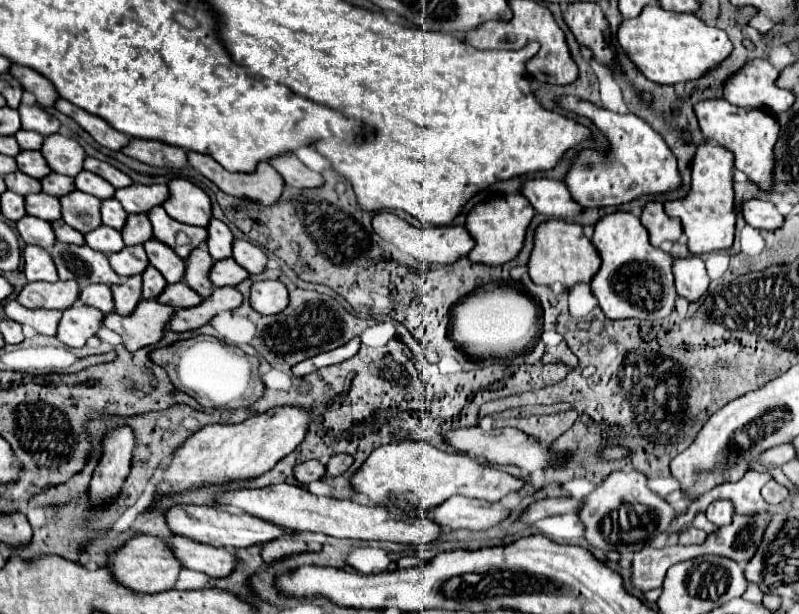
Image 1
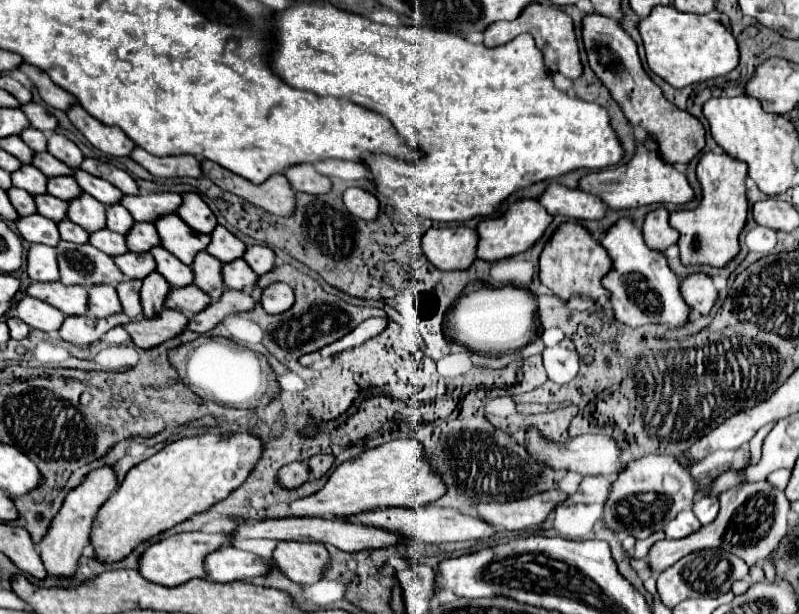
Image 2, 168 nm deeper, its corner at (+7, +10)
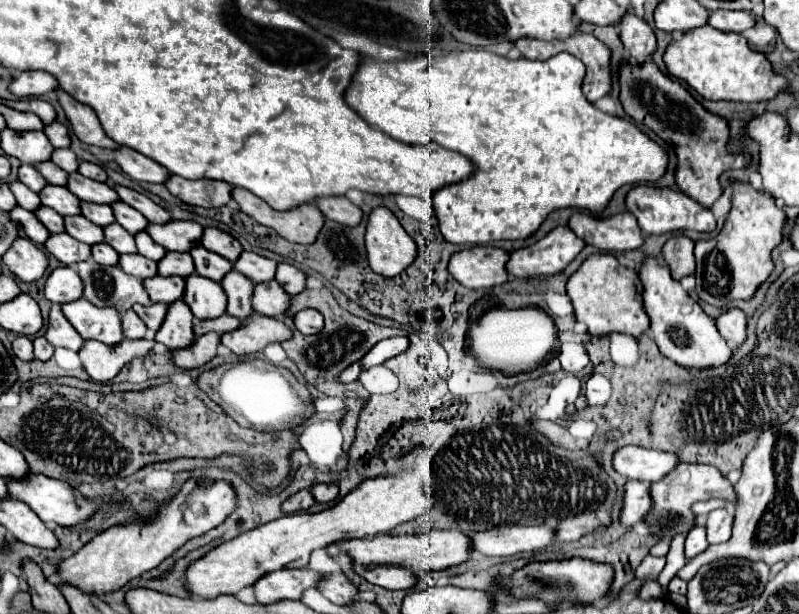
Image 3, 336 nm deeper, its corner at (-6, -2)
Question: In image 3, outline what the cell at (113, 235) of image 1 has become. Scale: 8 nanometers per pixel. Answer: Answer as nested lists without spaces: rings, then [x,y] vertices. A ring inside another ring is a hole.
[[[129,253],[129,255],[121,255],[119,257],[119,267],[129,273],[129,275],[135,275],[139,279],[147,279],[147,277],[153,277],[157,273],[157,263],[145,259],[143,255],[139,253]]]

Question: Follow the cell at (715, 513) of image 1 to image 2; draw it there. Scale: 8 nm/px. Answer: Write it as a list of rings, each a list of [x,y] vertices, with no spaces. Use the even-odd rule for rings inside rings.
[[[700,497],[694,503],[694,515],[702,525],[708,525],[716,519],[718,515],[718,497]]]

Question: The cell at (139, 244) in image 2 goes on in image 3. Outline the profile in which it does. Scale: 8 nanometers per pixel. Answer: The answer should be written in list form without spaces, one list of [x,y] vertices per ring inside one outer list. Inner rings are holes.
[[[167,251],[165,259],[161,259],[161,263],[157,263],[159,275],[179,275],[179,277],[187,277],[191,273],[195,273],[193,267],[193,259],[189,253],[177,253],[177,251]]]

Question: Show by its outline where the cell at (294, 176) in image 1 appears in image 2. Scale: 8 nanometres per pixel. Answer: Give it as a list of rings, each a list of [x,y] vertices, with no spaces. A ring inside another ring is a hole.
[[[302,163],[300,167],[290,167],[286,173],[288,181],[296,191],[308,193],[308,195],[324,195],[332,189],[332,181],[324,175],[320,175],[312,165]]]

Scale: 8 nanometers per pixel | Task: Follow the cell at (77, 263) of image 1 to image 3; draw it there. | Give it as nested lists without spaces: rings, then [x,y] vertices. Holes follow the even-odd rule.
[[[87,259],[77,263],[77,271],[85,287],[83,297],[97,307],[115,307],[119,313],[123,313],[135,303],[151,303],[141,279],[127,275],[119,267],[105,267],[103,271],[103,265]]]

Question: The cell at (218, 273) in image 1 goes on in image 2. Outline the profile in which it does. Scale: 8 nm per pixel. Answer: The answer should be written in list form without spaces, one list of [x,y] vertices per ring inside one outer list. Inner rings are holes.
[[[240,259],[236,263],[224,265],[224,283],[230,289],[244,291],[244,289],[252,289],[258,283],[258,275],[250,269],[250,265],[244,259]]]

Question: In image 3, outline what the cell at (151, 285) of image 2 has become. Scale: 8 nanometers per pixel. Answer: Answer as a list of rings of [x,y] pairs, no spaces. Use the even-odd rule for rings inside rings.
[[[177,299],[177,303],[169,305],[165,321],[155,335],[155,341],[167,345],[169,349],[189,347],[195,339],[191,327],[193,327],[193,313],[189,311],[189,307],[185,307],[183,299]]]

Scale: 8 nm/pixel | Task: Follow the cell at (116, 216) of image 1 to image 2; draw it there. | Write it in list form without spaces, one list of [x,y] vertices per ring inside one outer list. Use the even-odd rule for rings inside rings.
[[[116,205],[116,207],[108,207],[108,229],[114,231],[114,233],[120,233],[120,235],[128,235],[130,229],[132,229],[132,223],[134,219],[128,215],[128,211],[124,211],[122,205]]]

